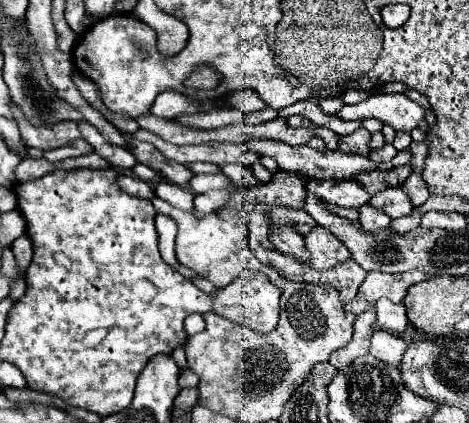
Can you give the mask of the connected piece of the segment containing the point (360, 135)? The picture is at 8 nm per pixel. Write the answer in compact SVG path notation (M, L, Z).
M357 129L355 133L339 139L339 151L369 155L369 151L371 151L369 141L371 141L371 133L367 129Z

